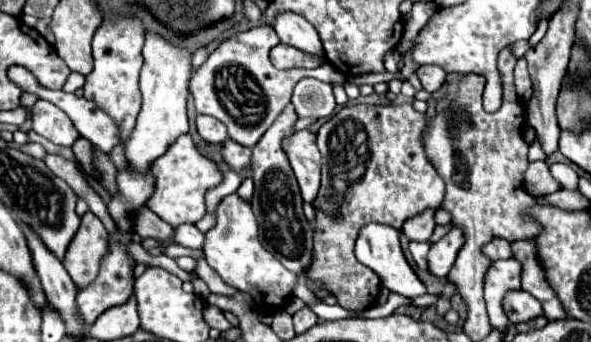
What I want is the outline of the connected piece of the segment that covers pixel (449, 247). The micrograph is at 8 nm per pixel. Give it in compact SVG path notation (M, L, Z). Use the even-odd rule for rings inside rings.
M451 226L451 230L435 244L431 244L431 250L427 254L429 272L437 278L445 278L449 274L449 268L453 266L453 260L457 258L457 248L465 242L461 228Z

